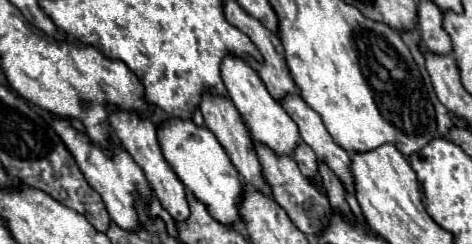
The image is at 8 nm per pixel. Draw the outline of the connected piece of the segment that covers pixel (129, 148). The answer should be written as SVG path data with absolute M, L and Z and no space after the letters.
M121 115L121 119L113 119L113 131L117 135L117 139L121 141L123 149L133 157L133 161L143 169L145 177L151 183L151 189L155 193L155 197L159 199L159 203L163 205L165 211L169 211L169 215L179 223L189 219L189 203L187 203L187 193L185 193L185 185L181 183L181 179L175 175L175 171L171 169L171 165L165 161L161 145L157 141L157 129L151 121L147 119L133 119L133 115Z

